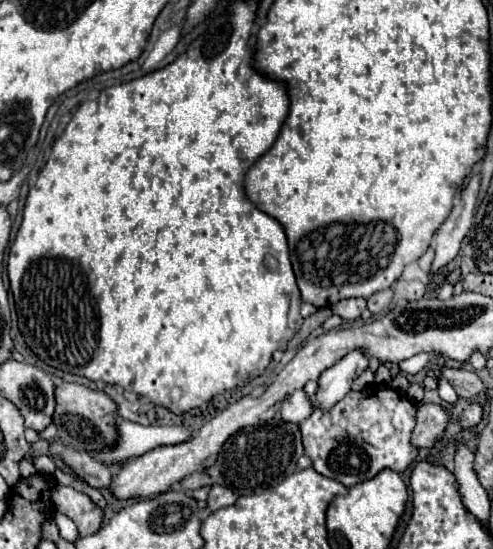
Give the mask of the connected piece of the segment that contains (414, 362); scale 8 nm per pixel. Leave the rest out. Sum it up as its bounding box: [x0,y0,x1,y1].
[398,351,440,375]

